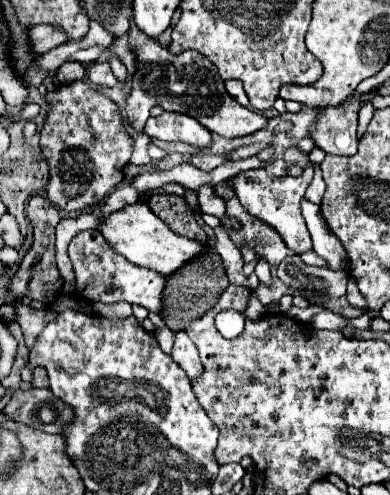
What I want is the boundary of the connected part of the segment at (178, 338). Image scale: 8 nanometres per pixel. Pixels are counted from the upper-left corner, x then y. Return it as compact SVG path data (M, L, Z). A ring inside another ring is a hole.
M175 332L175 344L171 350L171 356L175 358L175 362L187 372L189 378L199 376L199 372L203 370L203 364L199 360L197 348L195 344L189 340L189 336L185 336L185 332Z

